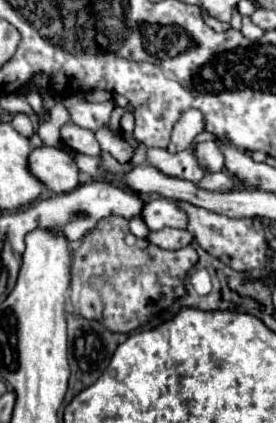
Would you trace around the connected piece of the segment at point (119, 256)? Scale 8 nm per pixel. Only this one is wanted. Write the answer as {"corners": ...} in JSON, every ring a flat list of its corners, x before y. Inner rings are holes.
{"corners":[[107,217,83,237,81,247,73,253,71,265,71,301,73,309,101,321,109,331,131,333,147,325,157,313,169,307,185,293,183,279,197,253,191,245,177,251,163,251,145,239,135,237,127,227,125,217]]}

